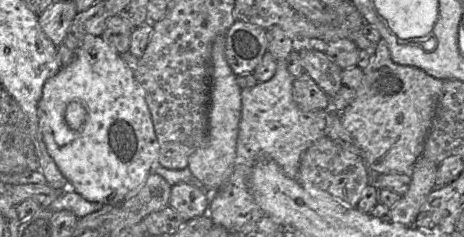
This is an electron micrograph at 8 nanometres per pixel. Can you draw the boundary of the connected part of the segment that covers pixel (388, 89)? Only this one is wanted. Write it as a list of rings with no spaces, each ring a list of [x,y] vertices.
[[[383,38],[375,43],[372,60],[362,70],[363,79],[354,100],[340,113],[341,123],[361,149],[361,157],[370,171],[379,174],[412,174],[414,164],[422,156],[435,109],[442,94],[443,80],[430,76],[417,67],[395,63]]]

